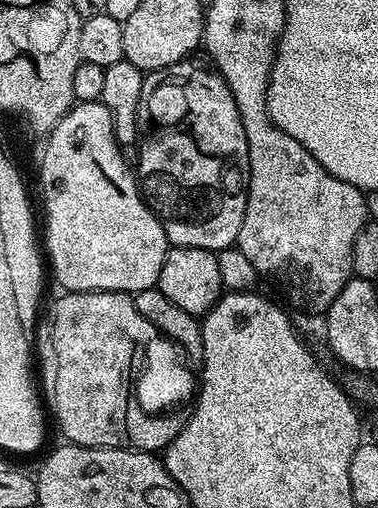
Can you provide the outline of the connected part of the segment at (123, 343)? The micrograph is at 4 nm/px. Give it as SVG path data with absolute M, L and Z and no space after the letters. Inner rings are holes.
M66 291L65 296L61 296L53 304L53 317L49 320L49 329L41 336L41 348L39 344L39 356L41 352L41 368L39 364L39 380L45 383L45 396L47 408L53 411L53 416L57 419L57 424L61 427L61 432L65 435L64 439L70 444L78 444L79 446L87 446L88 448L113 448L113 442L119 440L119 432L121 432L121 414L113 414L111 416L111 374L117 370L115 366L129 362L131 350L135 346L135 342L147 341L148 344L155 338L155 333L151 322L147 322L147 318L143 318L143 314L139 314L139 310L135 310L135 302L132 295L128 292L70 292Z

